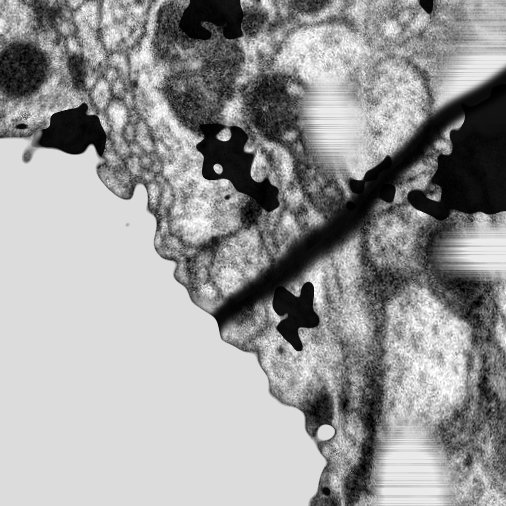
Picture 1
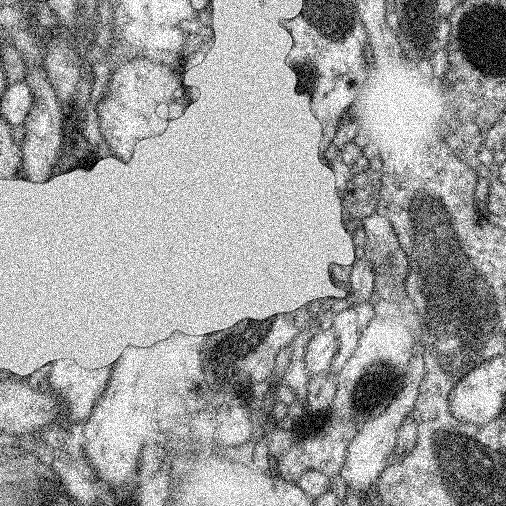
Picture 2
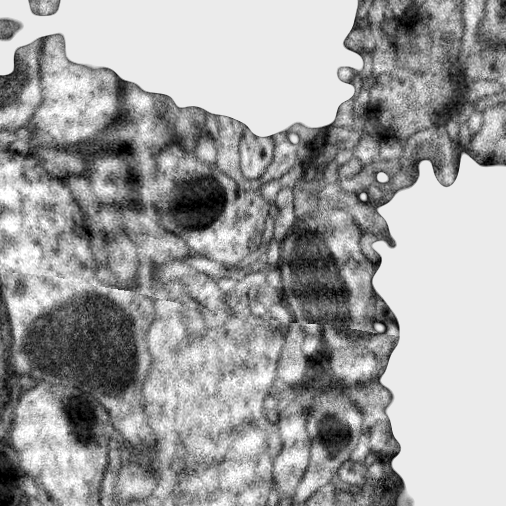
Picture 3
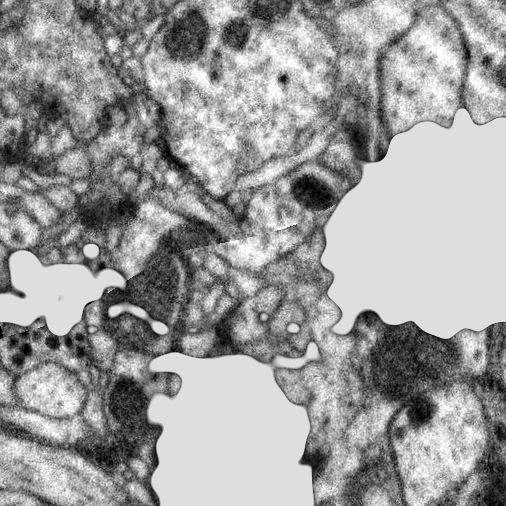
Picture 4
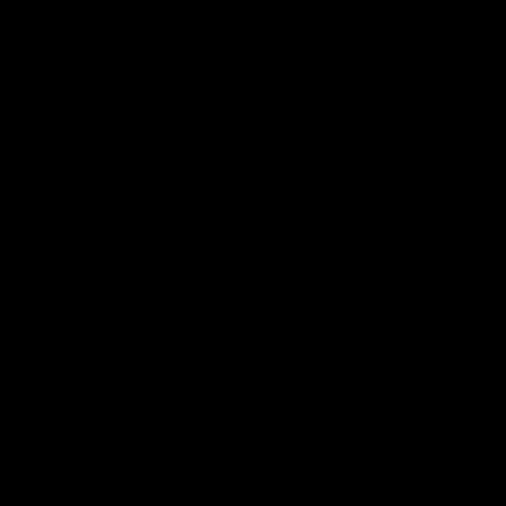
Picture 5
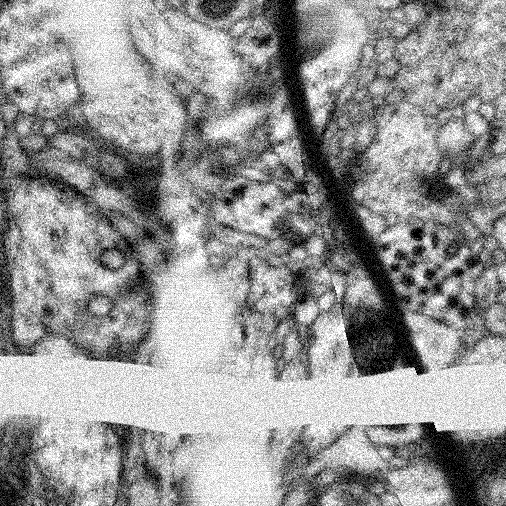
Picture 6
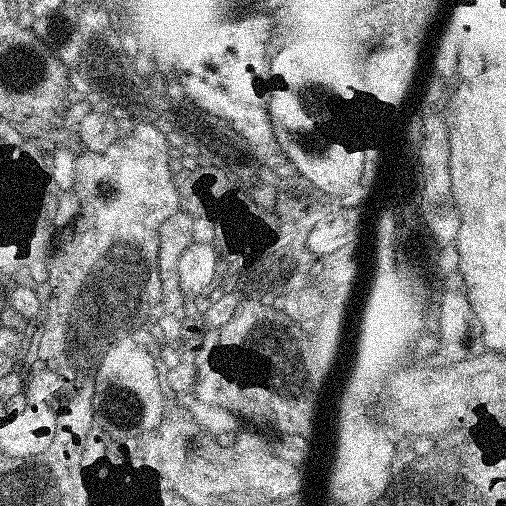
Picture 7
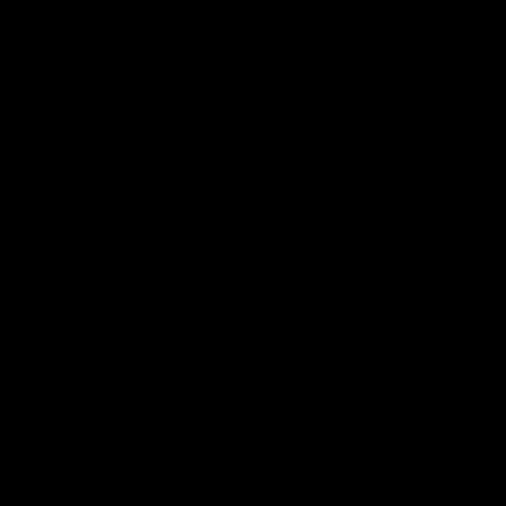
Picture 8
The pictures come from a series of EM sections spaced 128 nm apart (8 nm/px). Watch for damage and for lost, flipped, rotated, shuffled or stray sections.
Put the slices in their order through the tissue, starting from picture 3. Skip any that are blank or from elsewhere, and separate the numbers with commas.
3, 4, 6, 1, 2, 7

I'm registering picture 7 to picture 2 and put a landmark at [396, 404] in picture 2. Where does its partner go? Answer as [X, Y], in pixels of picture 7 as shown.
[108, 429]

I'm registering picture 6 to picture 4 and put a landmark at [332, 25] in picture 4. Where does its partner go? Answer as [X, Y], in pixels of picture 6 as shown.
[207, 44]

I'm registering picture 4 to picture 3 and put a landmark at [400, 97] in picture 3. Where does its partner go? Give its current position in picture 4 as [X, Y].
[101, 91]

